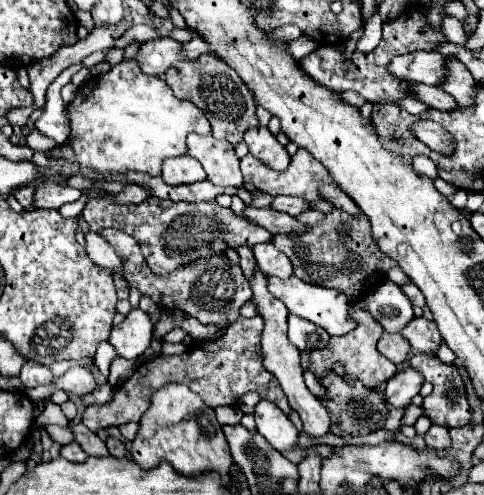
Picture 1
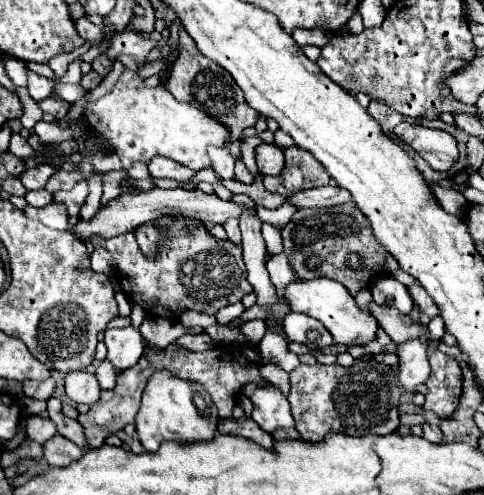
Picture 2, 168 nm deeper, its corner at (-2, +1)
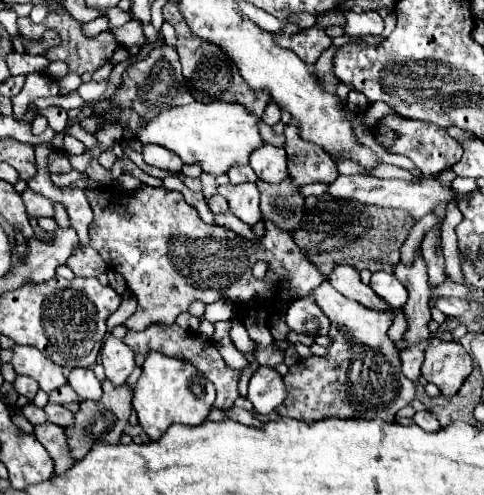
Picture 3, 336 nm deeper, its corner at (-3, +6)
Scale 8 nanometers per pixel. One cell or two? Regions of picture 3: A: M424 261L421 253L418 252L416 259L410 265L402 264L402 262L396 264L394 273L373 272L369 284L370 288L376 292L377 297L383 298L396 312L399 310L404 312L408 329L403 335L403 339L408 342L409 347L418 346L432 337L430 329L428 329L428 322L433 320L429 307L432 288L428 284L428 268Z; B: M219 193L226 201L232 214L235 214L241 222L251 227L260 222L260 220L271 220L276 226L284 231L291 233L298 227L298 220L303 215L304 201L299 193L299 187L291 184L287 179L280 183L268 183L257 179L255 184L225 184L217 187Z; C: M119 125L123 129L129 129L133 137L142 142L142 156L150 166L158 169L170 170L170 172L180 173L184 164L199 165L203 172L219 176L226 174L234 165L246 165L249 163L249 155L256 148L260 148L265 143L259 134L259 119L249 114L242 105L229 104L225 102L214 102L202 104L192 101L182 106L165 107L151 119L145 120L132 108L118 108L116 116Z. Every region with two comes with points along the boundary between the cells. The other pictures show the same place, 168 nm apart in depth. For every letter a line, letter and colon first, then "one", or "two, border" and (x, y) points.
A: two, border (394, 273), (408, 295), (401, 309)
B: two, border (254, 185), (259, 193), (258, 205), (261, 216), (264, 219)
C: two, border (144, 145), (156, 144), (170, 149), (183, 164)

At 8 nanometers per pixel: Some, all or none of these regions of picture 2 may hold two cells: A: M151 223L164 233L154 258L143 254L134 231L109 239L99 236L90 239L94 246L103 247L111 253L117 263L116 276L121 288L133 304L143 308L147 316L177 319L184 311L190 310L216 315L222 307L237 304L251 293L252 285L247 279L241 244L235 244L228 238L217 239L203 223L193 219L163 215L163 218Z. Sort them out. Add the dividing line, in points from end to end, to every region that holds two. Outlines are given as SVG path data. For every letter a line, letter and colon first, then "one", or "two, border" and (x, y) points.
A: one

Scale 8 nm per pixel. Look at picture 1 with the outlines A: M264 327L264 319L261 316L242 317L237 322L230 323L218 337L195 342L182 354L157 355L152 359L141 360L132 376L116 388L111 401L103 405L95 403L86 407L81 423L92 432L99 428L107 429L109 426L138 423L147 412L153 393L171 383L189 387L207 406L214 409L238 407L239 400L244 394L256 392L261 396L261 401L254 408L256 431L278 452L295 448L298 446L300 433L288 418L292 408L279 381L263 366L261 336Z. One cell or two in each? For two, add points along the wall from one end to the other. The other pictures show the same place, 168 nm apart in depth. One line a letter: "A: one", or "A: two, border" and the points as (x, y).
A: two, border (261, 399), (272, 401), (287, 417)

